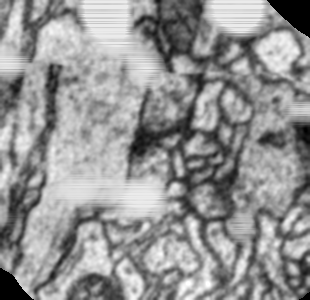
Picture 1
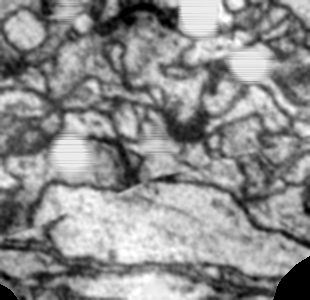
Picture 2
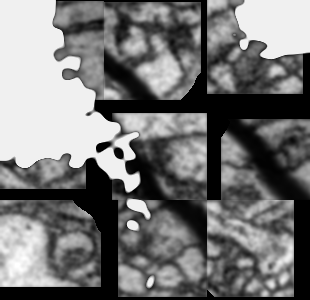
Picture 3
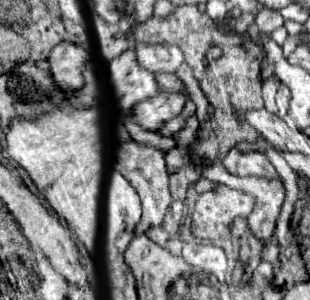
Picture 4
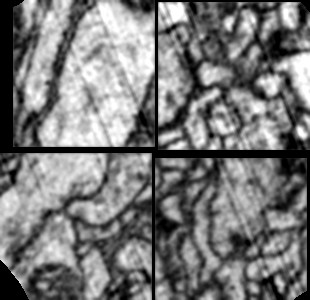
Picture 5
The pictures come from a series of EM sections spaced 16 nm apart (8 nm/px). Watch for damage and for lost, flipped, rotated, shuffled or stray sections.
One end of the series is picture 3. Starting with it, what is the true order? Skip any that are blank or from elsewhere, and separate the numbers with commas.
3, 5, 1, 4, 2

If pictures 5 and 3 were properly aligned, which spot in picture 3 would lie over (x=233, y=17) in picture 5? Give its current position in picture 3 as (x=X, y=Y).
(x=284, y=72)

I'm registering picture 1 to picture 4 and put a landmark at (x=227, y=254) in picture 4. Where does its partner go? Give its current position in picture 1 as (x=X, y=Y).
(x=146, y=292)

